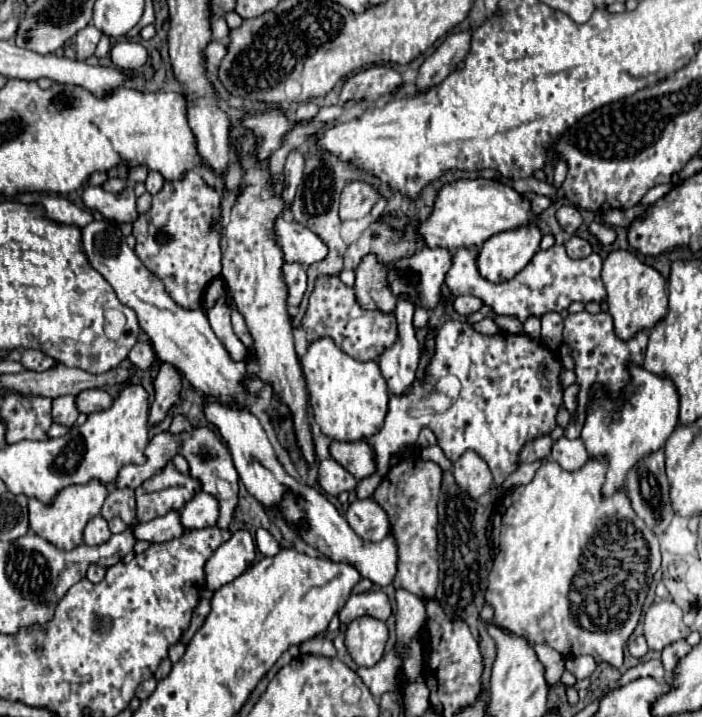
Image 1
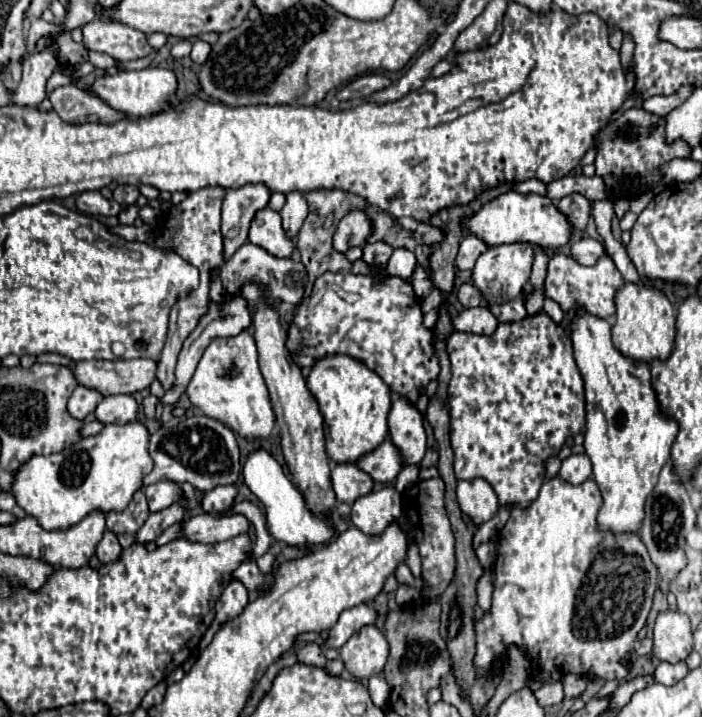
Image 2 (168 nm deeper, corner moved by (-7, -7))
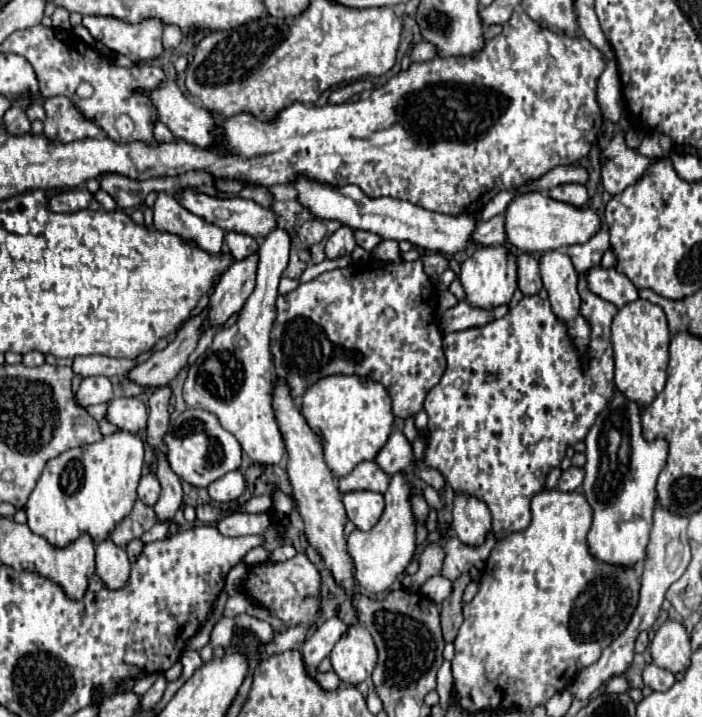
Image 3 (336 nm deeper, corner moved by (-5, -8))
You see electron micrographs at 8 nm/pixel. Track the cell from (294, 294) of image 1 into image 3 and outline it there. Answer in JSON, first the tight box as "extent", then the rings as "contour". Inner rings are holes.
{"extent":[224,232,258,260],"contour":[[[226,232],[224,244],[230,248],[236,260],[242,260],[258,250],[258,244],[254,242],[254,238],[248,234],[240,234],[240,232]]]}

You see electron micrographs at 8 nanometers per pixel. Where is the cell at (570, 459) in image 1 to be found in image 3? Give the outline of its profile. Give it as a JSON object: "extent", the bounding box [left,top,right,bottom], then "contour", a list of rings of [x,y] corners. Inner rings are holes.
{"extent":[558,466,584,492],"contour":[[[572,466],[570,470],[566,470],[566,472],[560,476],[558,490],[560,490],[560,492],[574,492],[574,490],[578,490],[578,488],[582,486],[582,480],[584,480],[584,470]]]}

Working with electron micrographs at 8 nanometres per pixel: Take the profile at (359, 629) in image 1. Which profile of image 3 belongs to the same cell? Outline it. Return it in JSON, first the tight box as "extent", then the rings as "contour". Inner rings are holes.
{"extent":[330,624,376,684],"contour":[[[352,624],[330,652],[332,670],[346,684],[360,684],[370,678],[376,658],[374,640],[362,624]]]}

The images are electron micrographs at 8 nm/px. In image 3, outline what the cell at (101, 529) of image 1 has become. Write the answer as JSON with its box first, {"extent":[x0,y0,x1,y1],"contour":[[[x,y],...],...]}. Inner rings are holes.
{"extent":[96,540,130,590],"contour":[[[102,540],[96,546],[96,574],[110,590],[126,586],[130,578],[130,560],[126,550],[122,550],[110,540]]]}

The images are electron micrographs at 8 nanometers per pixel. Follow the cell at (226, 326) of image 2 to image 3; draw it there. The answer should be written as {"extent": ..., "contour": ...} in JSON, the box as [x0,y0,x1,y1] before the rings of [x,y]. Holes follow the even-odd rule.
{"extent":[206,252,258,328],"contour":[[[258,252],[250,258],[236,260],[220,278],[210,296],[210,312],[206,318],[206,328],[224,324],[232,314],[242,310],[244,302],[254,290],[254,278],[258,268]]]}

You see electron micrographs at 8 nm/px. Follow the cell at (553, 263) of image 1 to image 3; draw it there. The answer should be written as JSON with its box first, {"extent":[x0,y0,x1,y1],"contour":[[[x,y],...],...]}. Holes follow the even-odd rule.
{"extent":[588,266,638,308],"contour":[[[600,266],[588,272],[588,286],[600,298],[612,302],[616,308],[622,308],[634,300],[638,300],[638,288],[618,270],[604,270]]]}

